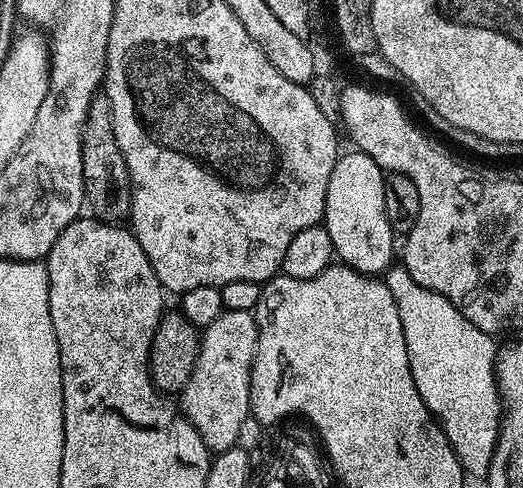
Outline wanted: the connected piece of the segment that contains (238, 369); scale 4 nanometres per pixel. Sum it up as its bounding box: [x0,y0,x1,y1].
[179,309,258,454]

